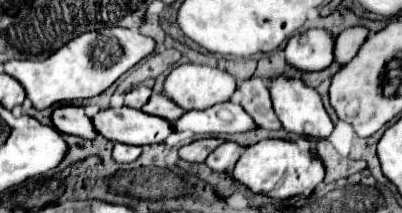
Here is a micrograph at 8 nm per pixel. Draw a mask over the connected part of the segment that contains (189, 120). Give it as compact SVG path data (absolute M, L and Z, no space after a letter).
M234 102L228 104L216 104L208 110L190 110L180 120L174 122L174 130L192 130L194 134L238 134L238 132L250 132L256 130L258 124L254 118Z

